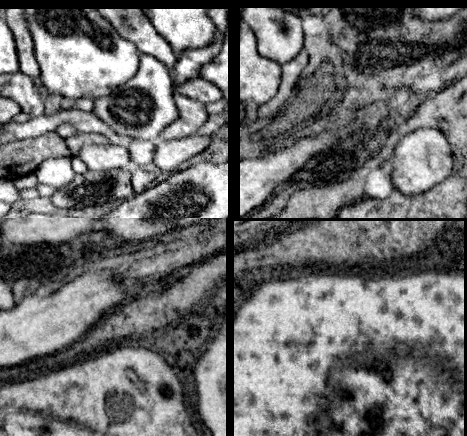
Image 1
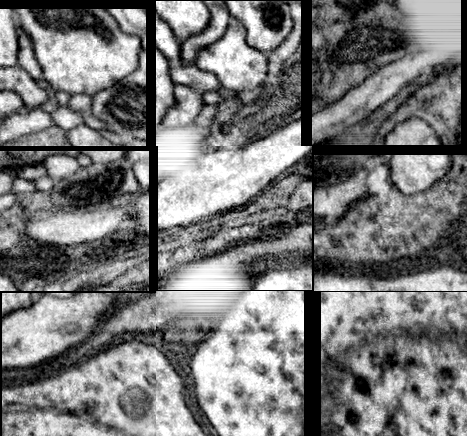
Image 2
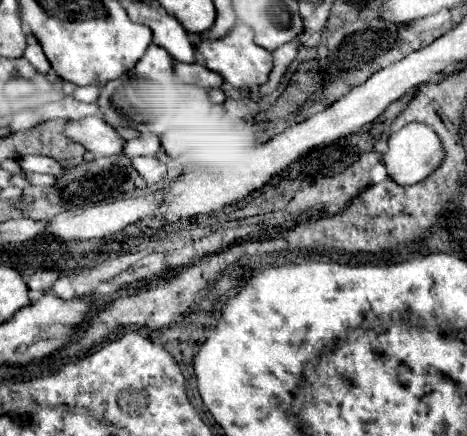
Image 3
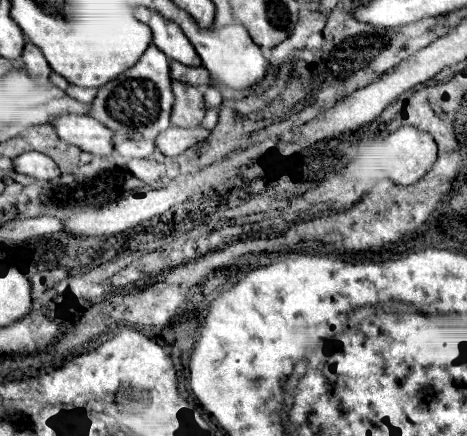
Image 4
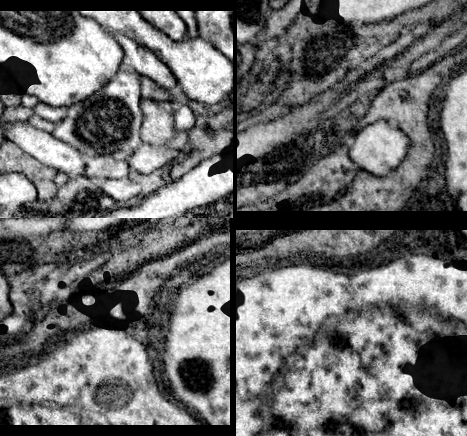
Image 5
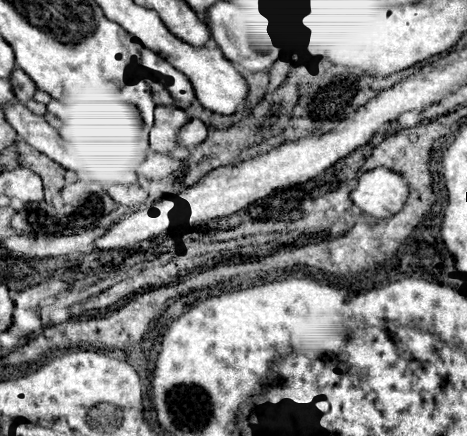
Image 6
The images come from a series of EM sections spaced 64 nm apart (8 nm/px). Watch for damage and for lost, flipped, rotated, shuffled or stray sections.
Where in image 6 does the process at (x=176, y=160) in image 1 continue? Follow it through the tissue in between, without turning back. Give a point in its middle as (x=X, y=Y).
(x=158, y=167)

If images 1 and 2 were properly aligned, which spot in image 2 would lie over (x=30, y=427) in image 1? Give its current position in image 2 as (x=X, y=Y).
(x=45, y=425)

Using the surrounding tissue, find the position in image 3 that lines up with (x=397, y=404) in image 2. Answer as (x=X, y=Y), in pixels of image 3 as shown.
(x=388, y=403)

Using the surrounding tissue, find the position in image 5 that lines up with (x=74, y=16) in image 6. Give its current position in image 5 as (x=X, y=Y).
(x=52, y=17)

